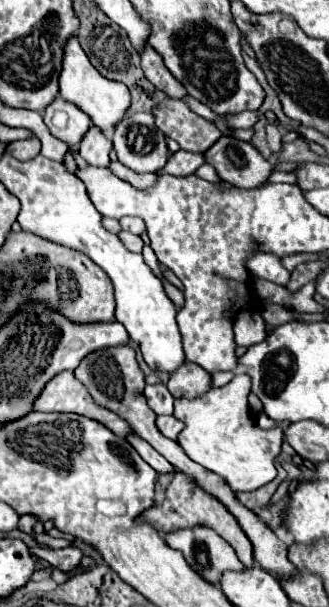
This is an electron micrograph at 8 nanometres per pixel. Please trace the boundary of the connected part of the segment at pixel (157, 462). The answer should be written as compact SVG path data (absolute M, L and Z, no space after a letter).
M129 433L127 441L139 451L139 455L141 455L157 473L167 473L167 471L173 469L171 463L169 463L161 453L157 453L151 445L147 445L147 441L143 441L143 437L139 437L137 433Z

